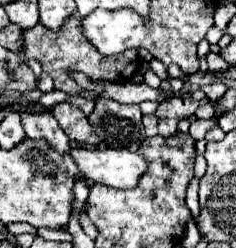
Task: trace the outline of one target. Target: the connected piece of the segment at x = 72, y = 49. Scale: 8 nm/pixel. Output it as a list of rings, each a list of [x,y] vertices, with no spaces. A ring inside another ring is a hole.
[[[70,17],[62,25],[62,31],[46,31],[40,23],[36,23],[32,29],[22,31],[22,51],[28,59],[38,59],[44,67],[44,71],[54,79],[54,87],[58,91],[64,91],[68,95],[82,95],[84,89],[70,77],[72,71],[84,73],[90,81],[102,83],[102,81],[112,81],[112,83],[126,83],[132,79],[136,67],[138,67],[138,51],[128,49],[116,57],[104,57],[96,51],[96,47],[82,35],[80,31],[80,19]]]

